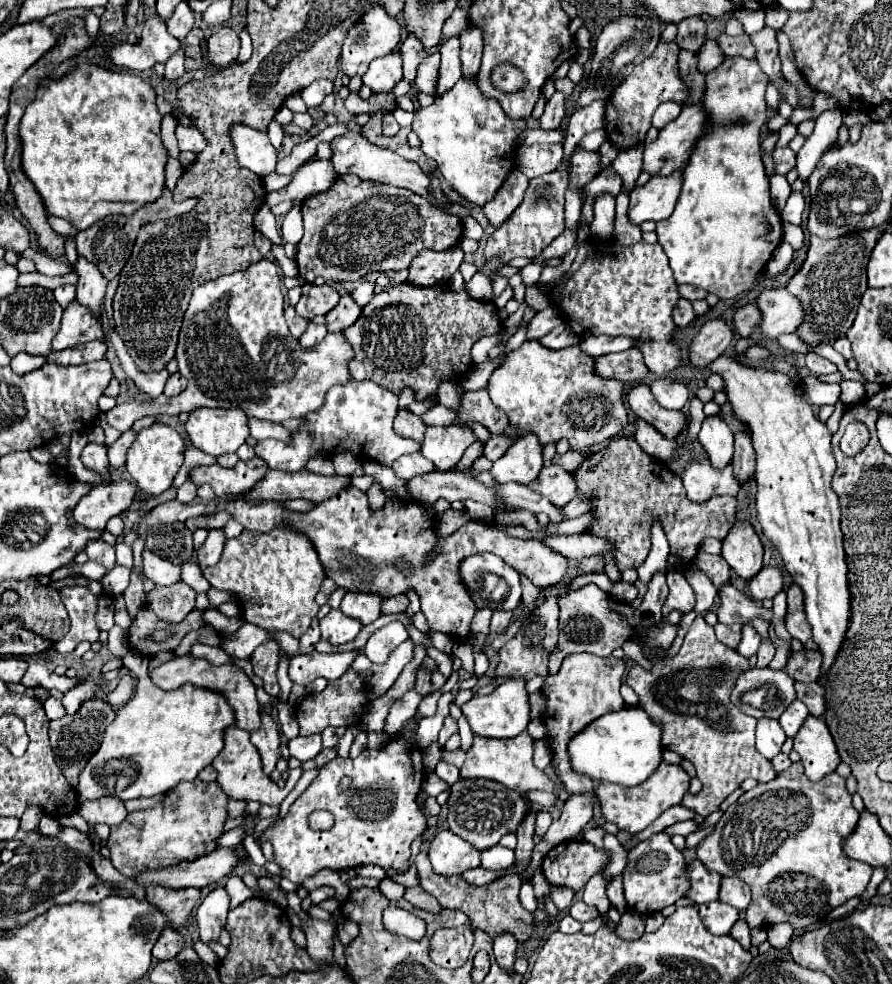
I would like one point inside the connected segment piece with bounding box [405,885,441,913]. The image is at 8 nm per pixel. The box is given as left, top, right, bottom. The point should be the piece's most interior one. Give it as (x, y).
(416, 896)

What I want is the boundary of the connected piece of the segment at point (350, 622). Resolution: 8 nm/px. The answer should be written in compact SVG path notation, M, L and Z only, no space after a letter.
M329 611L321 621L321 639L329 641L331 645L343 645L353 641L359 631L361 631L361 623L353 617L343 615L341 611Z

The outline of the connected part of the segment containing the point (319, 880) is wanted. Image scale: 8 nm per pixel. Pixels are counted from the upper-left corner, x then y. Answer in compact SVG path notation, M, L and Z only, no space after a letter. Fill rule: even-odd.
M321 869L319 873L315 873L313 877L309 877L309 879L303 881L303 887L307 891L311 891L311 889L315 889L319 885L331 885L337 891L335 893L335 899L339 899L339 901L347 899L347 895L349 895L349 887L343 885L343 881L339 879L339 873L333 871L333 869ZM343 887L345 887L345 893L343 893Z

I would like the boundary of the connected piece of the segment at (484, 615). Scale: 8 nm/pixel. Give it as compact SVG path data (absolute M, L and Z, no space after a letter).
M479 609L477 615L473 617L473 623L471 623L471 631L473 633L481 633L481 635L489 635L489 621L491 621L491 615L493 611L491 609Z

